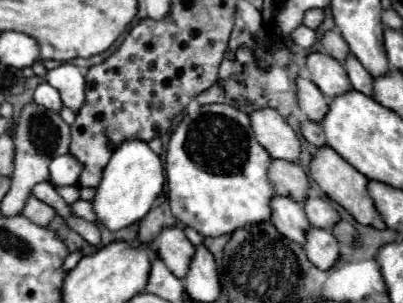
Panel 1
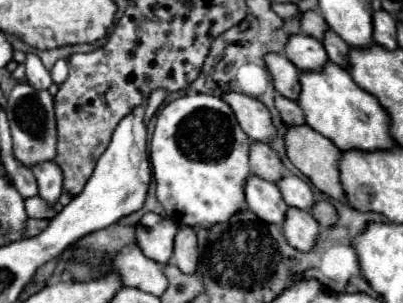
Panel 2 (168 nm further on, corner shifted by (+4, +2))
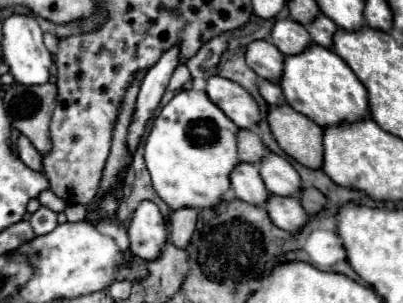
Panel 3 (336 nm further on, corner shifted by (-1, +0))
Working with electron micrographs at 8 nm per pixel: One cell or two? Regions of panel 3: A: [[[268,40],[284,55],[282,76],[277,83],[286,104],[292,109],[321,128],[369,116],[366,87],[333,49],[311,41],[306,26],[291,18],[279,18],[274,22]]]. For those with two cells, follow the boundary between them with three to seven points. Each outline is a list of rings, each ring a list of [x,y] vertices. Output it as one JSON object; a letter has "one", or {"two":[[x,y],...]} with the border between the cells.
{"A":{"two":[[312,44],[309,44],[299,52],[284,55]]}}

